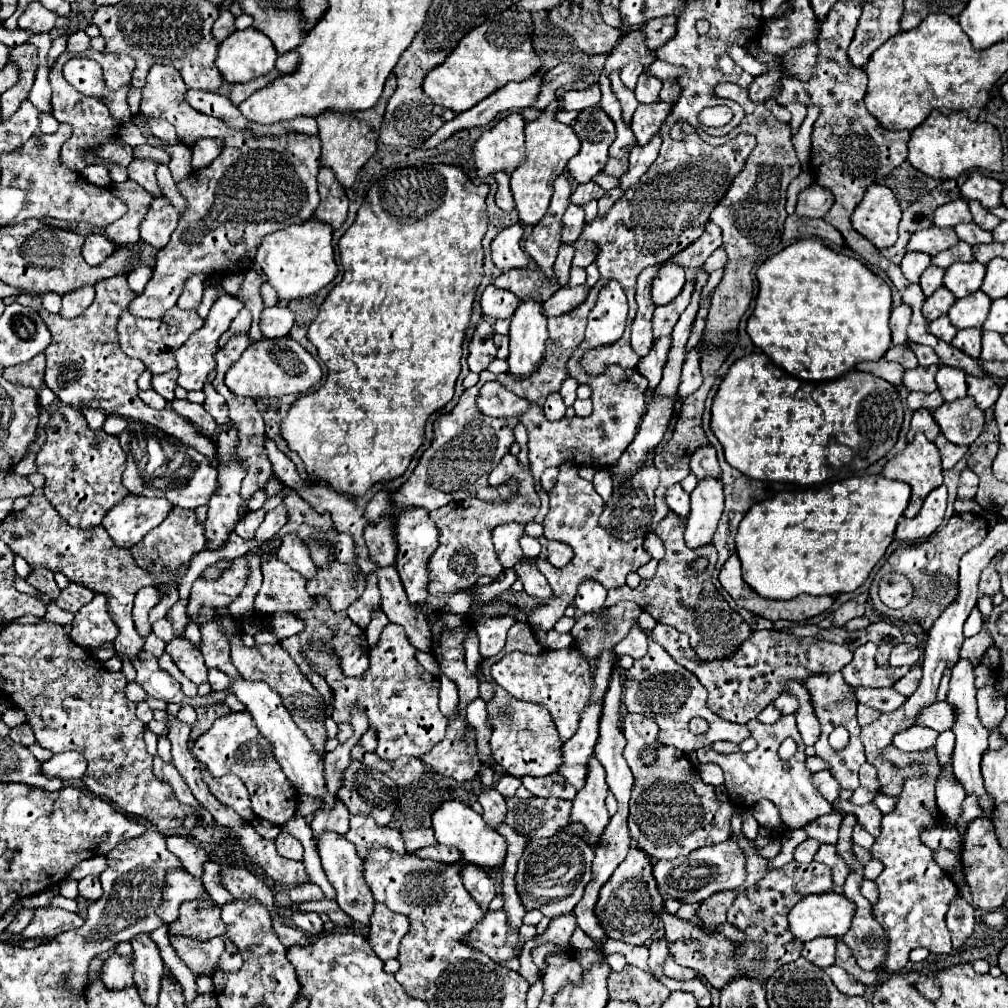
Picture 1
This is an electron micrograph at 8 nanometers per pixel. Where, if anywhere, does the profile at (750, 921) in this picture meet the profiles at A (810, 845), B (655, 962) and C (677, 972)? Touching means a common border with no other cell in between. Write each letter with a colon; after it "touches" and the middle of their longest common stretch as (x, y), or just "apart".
A: touches (803, 862)
B: touches (667, 946)
C: touches (683, 965)

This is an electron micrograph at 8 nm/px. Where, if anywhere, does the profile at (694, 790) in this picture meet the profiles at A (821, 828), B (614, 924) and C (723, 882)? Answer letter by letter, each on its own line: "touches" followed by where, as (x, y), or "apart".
A: apart
B: touches (644, 852)
C: touches (692, 851)

